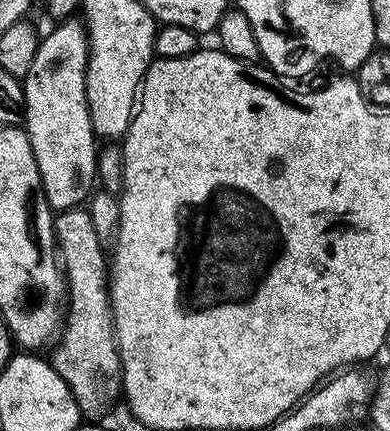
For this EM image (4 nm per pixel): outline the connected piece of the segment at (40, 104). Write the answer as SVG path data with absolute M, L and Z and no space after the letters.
M71 18L53 27L39 39L36 59L22 89L26 99L24 131L36 158L42 193L51 209L61 210L87 203L96 184L100 148L94 145L96 137L86 101L86 63L90 61L86 25L81 19Z

